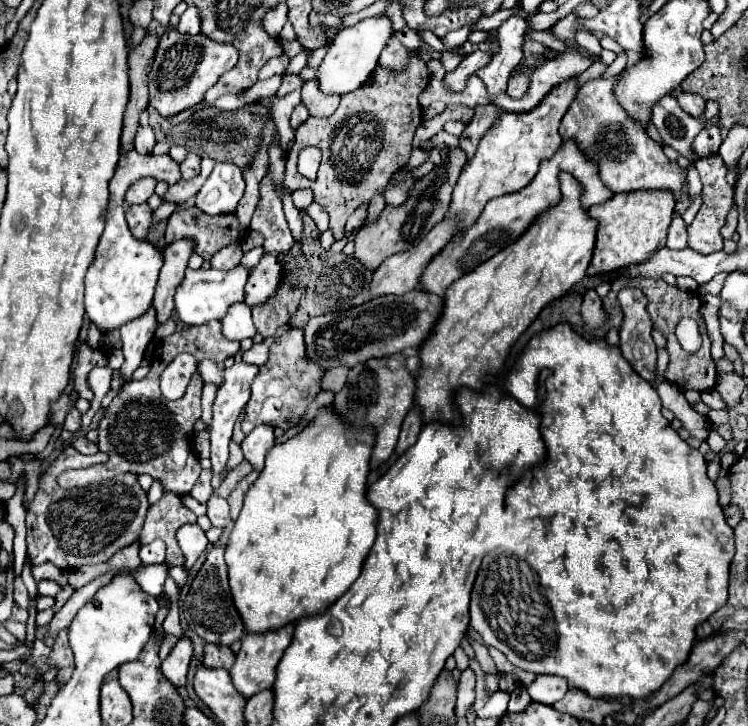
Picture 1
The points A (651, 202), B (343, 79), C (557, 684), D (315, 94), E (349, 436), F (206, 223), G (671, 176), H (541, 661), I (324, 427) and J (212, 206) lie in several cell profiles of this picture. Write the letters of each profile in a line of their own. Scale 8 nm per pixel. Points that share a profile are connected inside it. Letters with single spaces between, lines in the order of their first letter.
A
B
C
D
E I
F
G
H
J

